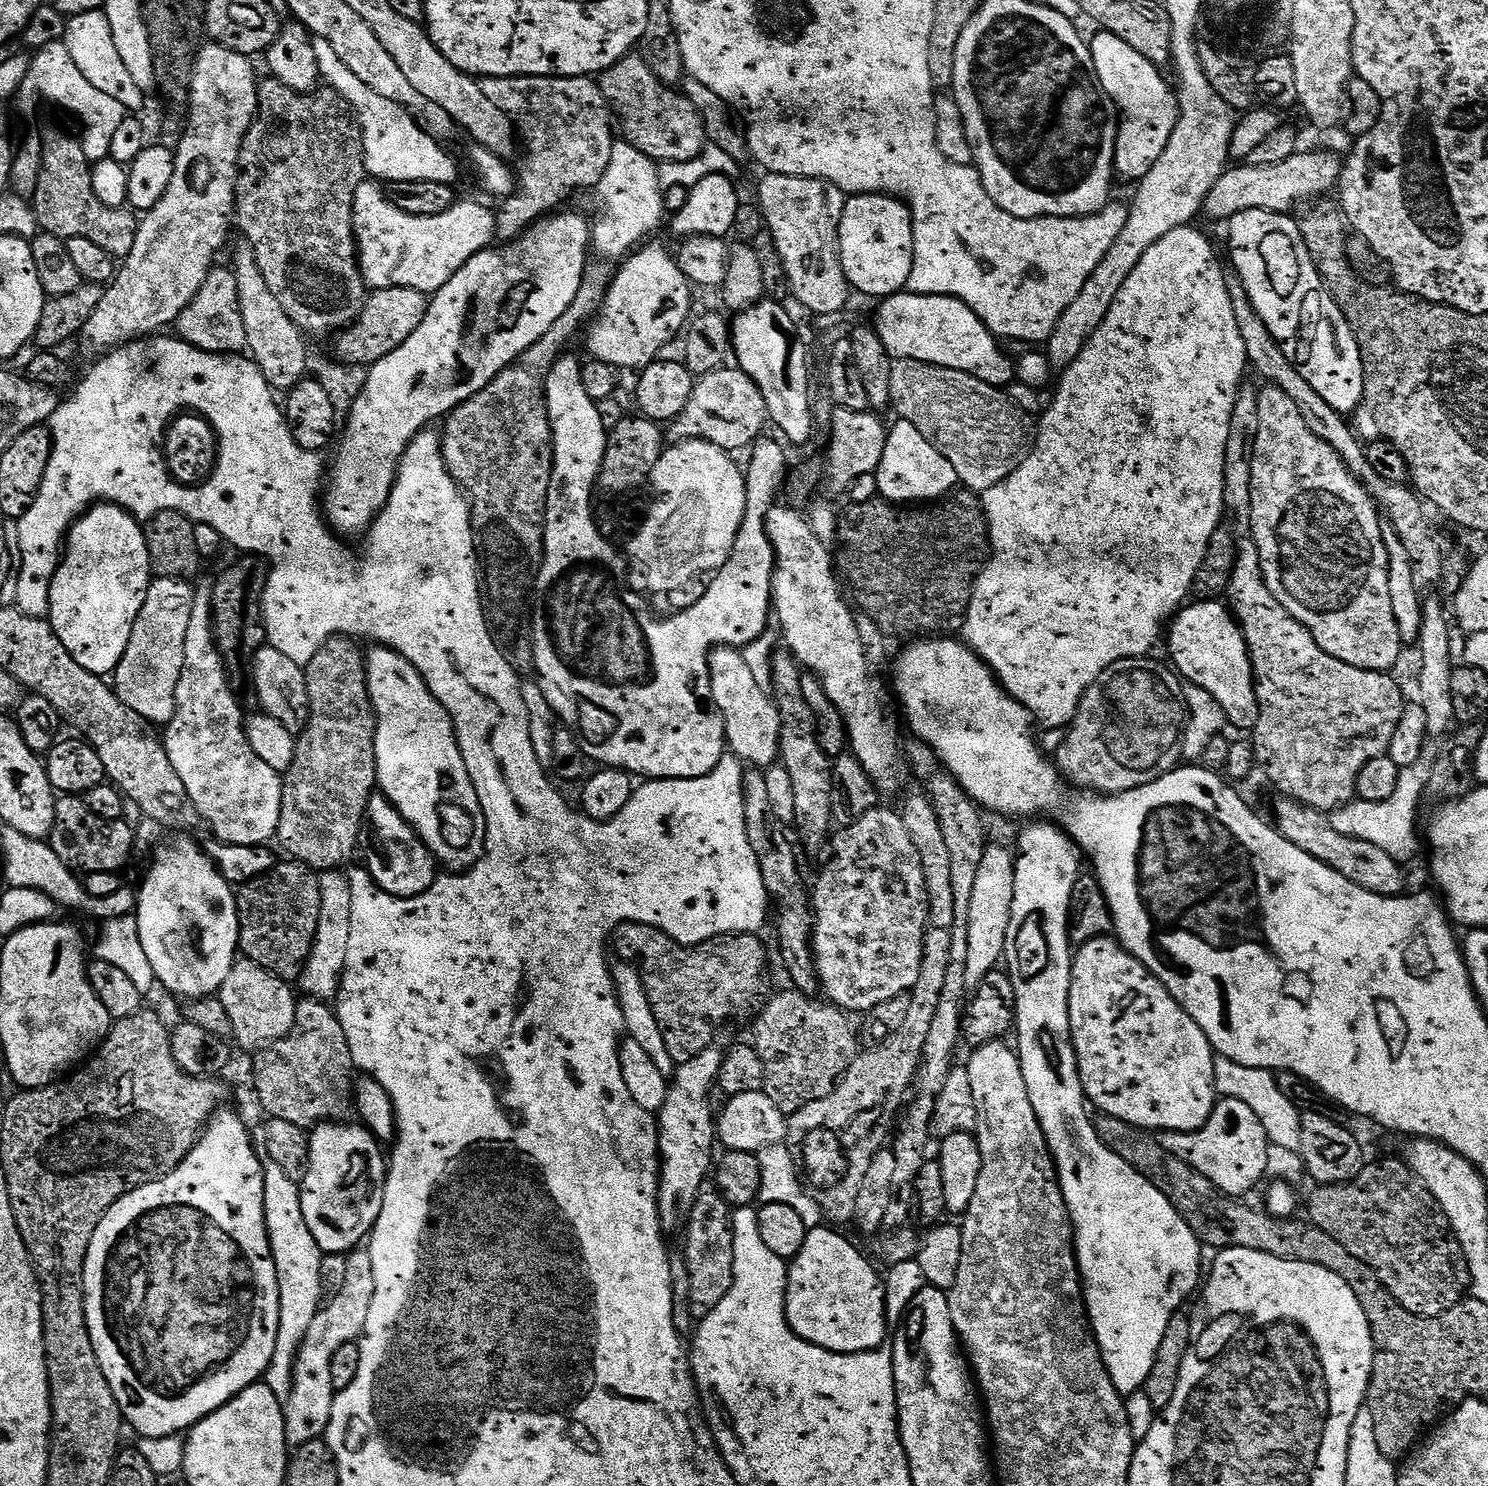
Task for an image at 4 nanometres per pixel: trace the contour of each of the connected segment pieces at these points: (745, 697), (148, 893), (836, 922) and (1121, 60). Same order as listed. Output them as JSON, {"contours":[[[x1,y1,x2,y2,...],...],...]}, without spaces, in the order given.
{"contours":[[[735,648,713,649,708,658,711,693,723,716,725,741,729,751,753,769,765,769,777,763,780,752,781,716,767,689,755,681,743,653]],[[172,834,165,844,160,844,156,848,156,857,152,860,152,869,148,872,148,877,144,880,144,885,139,885,136,897,136,911,134,917,138,926,138,934,141,936,142,947,146,950,146,956,153,967,153,974,156,975,159,987,164,987,166,991,173,992,176,996,185,996,185,1001,202,1000,205,996,216,996,219,993,222,982,226,982,226,974,230,974,232,965,238,959,238,949,240,947,240,923,238,922,238,910,236,909,236,892,233,885,226,882,222,873,217,872,216,864,211,860,207,851,200,848,194,841,188,840,187,835]],[[878,806,874,810,870,810,866,814,862,814,862,818,858,818,858,822,853,824,845,824,839,829,840,833,833,835,830,840,830,852,832,848,832,857,828,860,828,865,820,872,820,877,816,880,816,885,810,888,810,905,814,913,814,923,812,925,812,953,815,956,816,972,819,976,819,987,822,989,823,995,827,997,831,1003,835,1004,837,1008,843,1010,845,1013,853,1014,852,1012,860,1012,866,1014,874,1006,878,1006,878,1002,890,1002,890,998,895,996,903,996,911,993,914,982,918,982,918,974,922,970,922,954,924,953,924,935,928,929,928,891,926,890,926,878,922,874,922,858,918,854,918,850,914,847,914,841,910,838,910,830,906,830,906,822,903,815,899,811,891,812,890,809,884,808,885,806]],[[1103,30,1095,33,1096,37,1091,37,1090,47,1094,58,1094,70,1106,90,1109,101,1116,105,1119,116,1118,131,1116,134,1116,162,1114,172,1117,177,1131,182,1139,182,1143,176,1150,174,1150,166,1162,158,1162,150,1166,150,1166,142,1170,142,1170,134,1174,134,1176,125,1176,114,1178,105,1176,103,1176,93,1173,85,1164,81,1164,76,1157,65,1152,64,1134,46,1126,46,1122,38]]]}

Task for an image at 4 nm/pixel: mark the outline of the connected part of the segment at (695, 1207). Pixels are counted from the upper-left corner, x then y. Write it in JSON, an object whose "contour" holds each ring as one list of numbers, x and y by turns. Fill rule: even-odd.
{"contour":[[706,1182,698,1190,687,1213,688,1241,682,1245,682,1251,690,1270,690,1306,693,1317,702,1318,710,1314,710,1310,714,1310,714,1306,718,1306,726,1294,730,1294,730,1286,734,1282,733,1211,733,1205,722,1198,715,1183]]}

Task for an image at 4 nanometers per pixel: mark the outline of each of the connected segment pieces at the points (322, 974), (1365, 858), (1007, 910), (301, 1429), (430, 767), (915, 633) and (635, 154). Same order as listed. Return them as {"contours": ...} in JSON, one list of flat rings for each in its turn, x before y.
{"contours":[[[343,871,321,872,320,893,322,910,318,920,318,934,310,952,310,958,304,964,304,970,298,977,298,988,305,997,332,1002,339,997,340,983,346,970,346,953,350,947,350,910,354,907,351,894,351,882]],[[1280,798,1276,804,1276,820,1274,827,1298,850,1306,850,1318,862,1338,870,1342,878,1350,878,1354,886,1362,886,1362,890,1370,890,1370,894,1382,894,1383,896,1399,896,1405,891,1404,872,1405,869,1396,863,1386,850,1374,846,1370,842,1362,842,1354,838,1346,838,1346,834,1338,834,1334,830,1331,819,1325,813,1316,808,1311,808,1300,803,1299,800,1291,798]],[[989,843,978,866,978,879,970,893,970,950,966,950,966,978,969,989,975,990,986,974,990,974,1004,959,1010,918,1014,906,1014,852,1000,844]],[[366,1250,347,1253,346,1282,332,1300,321,1307,320,1312,310,1322,306,1338,296,1355,296,1366,292,1375,292,1393,284,1404,284,1425,289,1449,295,1450,311,1440,321,1439,327,1433,334,1398,338,1391,332,1385,332,1363,336,1355,348,1343,359,1341,364,1334,366,1317,370,1315,370,1302,374,1302,374,1262]],[[372,646,372,649,366,652,366,660,367,656,368,694,376,714,377,781,379,791,402,814,402,818,406,818,406,822,420,835,422,842,432,852,432,855,436,857,437,861,443,867,444,864,448,867,445,869,451,870,453,873,466,872,480,861,480,856,484,852,484,839,488,831,486,830,484,811,478,802,478,790,474,790,474,782,470,778,470,774,466,770,466,762,462,758,460,741,456,738,456,726,453,724,452,719,449,718,448,712,438,702,438,698,434,698,434,694,430,694,428,684,422,678,422,674,410,662,406,662,406,658,402,658,402,654,398,654,393,648]],[[960,490,955,494,949,495,947,499,943,502,933,503,931,506,901,506,898,504,890,504,887,500,883,498,875,498,870,501,864,501,861,504,858,503,849,503,849,508,842,512,842,515,839,517,838,523,836,525,836,539,835,543,837,545,840,544,840,556,838,552,838,560,844,563,844,570,848,574,848,582,852,586,852,596,850,592,851,601,855,604,855,607,859,609,863,615,869,616,870,619,874,622,874,626,878,626,878,630,880,631,881,637,888,638,888,636,893,636,896,640,904,640,903,642,912,642,917,638,948,638,953,634,959,633,964,626,964,619,968,616,968,611,970,610,970,598,974,594,974,590,976,589,976,583,978,582,978,578,984,572,984,566,988,563,990,559,990,541,988,539,988,519,986,518,986,514,984,513,984,505,982,503,981,497,979,495,973,494,968,490]],[[618,140,611,150,610,163,602,182,598,185,599,192,606,214,601,224,593,225,592,244,595,253,597,250,602,255,599,257,621,259,637,247,644,236,654,231,662,220,662,214,665,215,664,189,660,184,657,163,628,141]]]}

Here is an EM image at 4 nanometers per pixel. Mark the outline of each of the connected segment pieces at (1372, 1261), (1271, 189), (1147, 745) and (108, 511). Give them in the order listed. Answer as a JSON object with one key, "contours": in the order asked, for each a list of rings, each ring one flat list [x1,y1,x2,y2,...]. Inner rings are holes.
{"contours":[[[1403,1159,1380,1160,1377,1164,1368,1162,1365,1163,1364,1169,1347,1184,1321,1184,1313,1189,1313,1192,1308,1196,1307,1219,1314,1226,1318,1226,1318,1230,1326,1230,1326,1234,1330,1234,1330,1238,1334,1238,1334,1242,1346,1246,1346,1250,1350,1250,1350,1254,1354,1254,1354,1258,1358,1258,1358,1262,1366,1262,1366,1266,1370,1266,1374,1270,1374,1274,1378,1274,1382,1286,1386,1286,1386,1290,1390,1290,1390,1294,1394,1294,1396,1301,1406,1310,1419,1316,1440,1316,1469,1295,1472,1275,1468,1273,1466,1254,1450,1226,1450,1218,1446,1218,1446,1214,1442,1210,1442,1206,1438,1206,1434,1194,1430,1194,1430,1190,1426,1190,1422,1178,1418,1178,1418,1174,1414,1174]],[[1301,150,1295,156,1286,158,1286,162,1258,166,1245,163,1243,166,1229,167,1218,178,1214,190,1204,200,1203,215,1212,220,1227,222,1232,217,1242,214,1246,210,1266,210,1267,212,1291,213,1295,204,1324,198,1328,192,1337,187,1342,171,1341,157,1328,152,1307,152]],[[1137,658,1114,662,1086,690,1071,722,1068,738,1061,742,1054,755,1054,763,1061,777,1069,785,1081,784,1081,789,1105,797,1116,796,1146,786,1167,772,1173,772,1183,757,1185,725,1189,721,1183,700,1181,677,1167,663,1159,664,1153,658]],[[97,503,89,507,72,525,66,537,62,559,48,588,46,619,79,666,96,676,107,677,115,673,118,662,130,642,134,622,142,610,142,602,146,602,148,587,153,579,152,563,141,521,134,519,125,508,119,508,116,504]]]}

